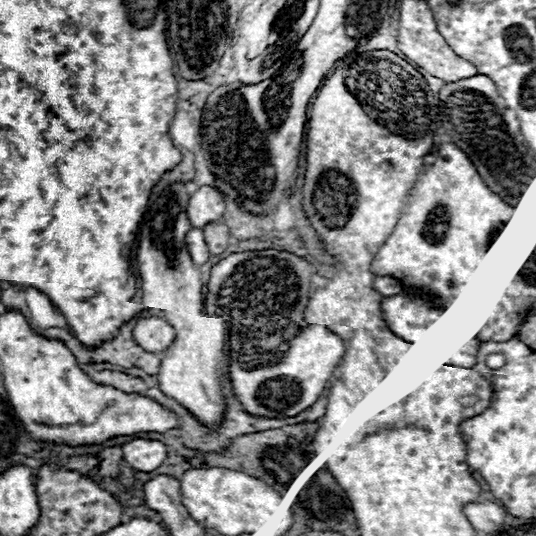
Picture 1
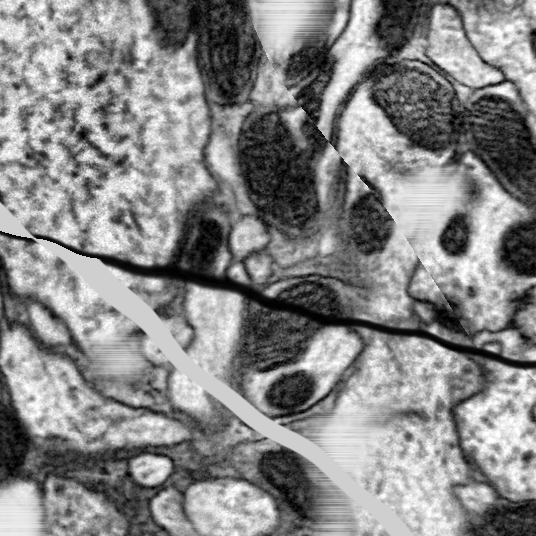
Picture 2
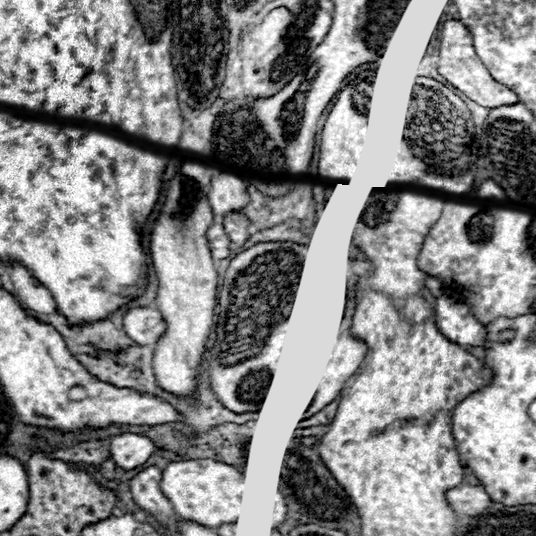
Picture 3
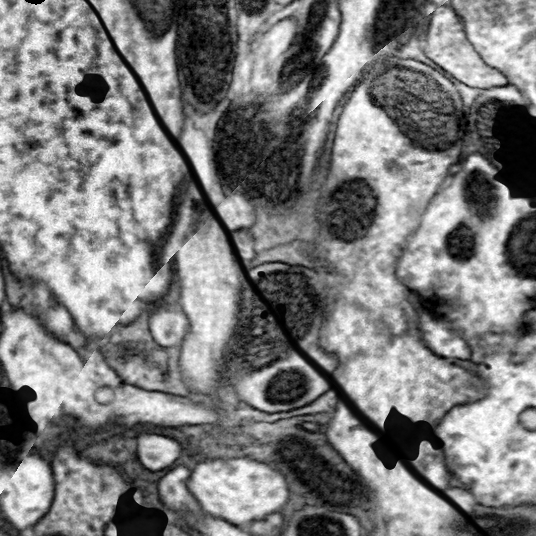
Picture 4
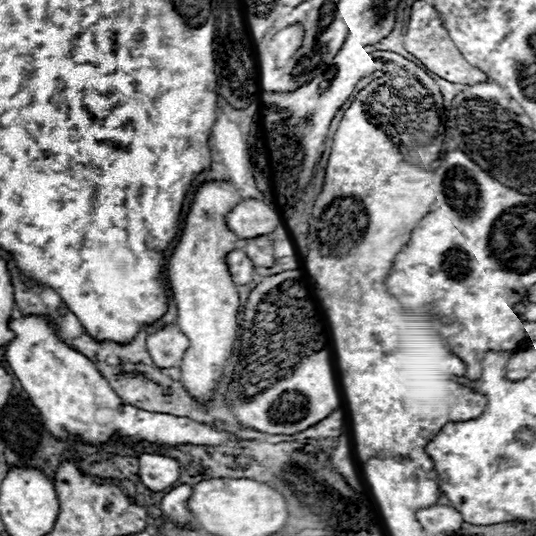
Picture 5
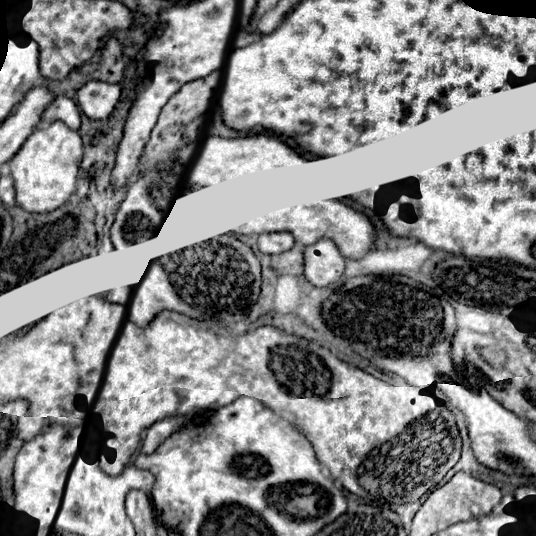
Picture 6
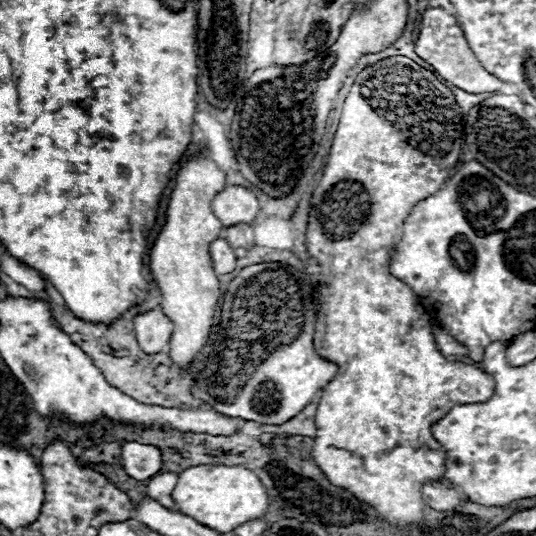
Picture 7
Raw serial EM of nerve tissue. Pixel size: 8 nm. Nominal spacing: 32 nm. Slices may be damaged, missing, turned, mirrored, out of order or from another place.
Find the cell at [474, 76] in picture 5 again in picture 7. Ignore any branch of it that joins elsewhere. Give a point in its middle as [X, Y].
[442, 43]

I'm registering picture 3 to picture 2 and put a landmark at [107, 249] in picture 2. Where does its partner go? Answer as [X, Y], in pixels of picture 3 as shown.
[81, 208]

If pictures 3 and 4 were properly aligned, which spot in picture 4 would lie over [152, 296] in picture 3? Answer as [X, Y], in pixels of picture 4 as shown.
[177, 302]

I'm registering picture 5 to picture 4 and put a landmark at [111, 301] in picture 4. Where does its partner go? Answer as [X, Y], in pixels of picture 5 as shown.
[121, 311]

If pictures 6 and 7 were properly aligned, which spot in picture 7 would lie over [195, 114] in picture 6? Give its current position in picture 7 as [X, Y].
[139, 370]

